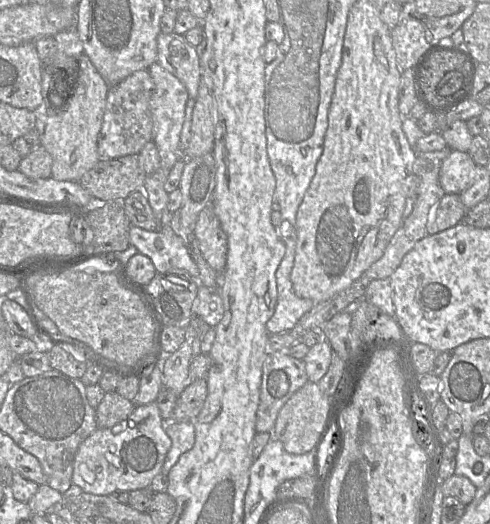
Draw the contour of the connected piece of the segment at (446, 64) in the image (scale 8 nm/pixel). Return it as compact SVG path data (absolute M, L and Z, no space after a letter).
M437 50L422 63L415 83L419 101L429 110L444 112L455 108L462 101L471 98L474 81L474 65L468 54L456 50Z

